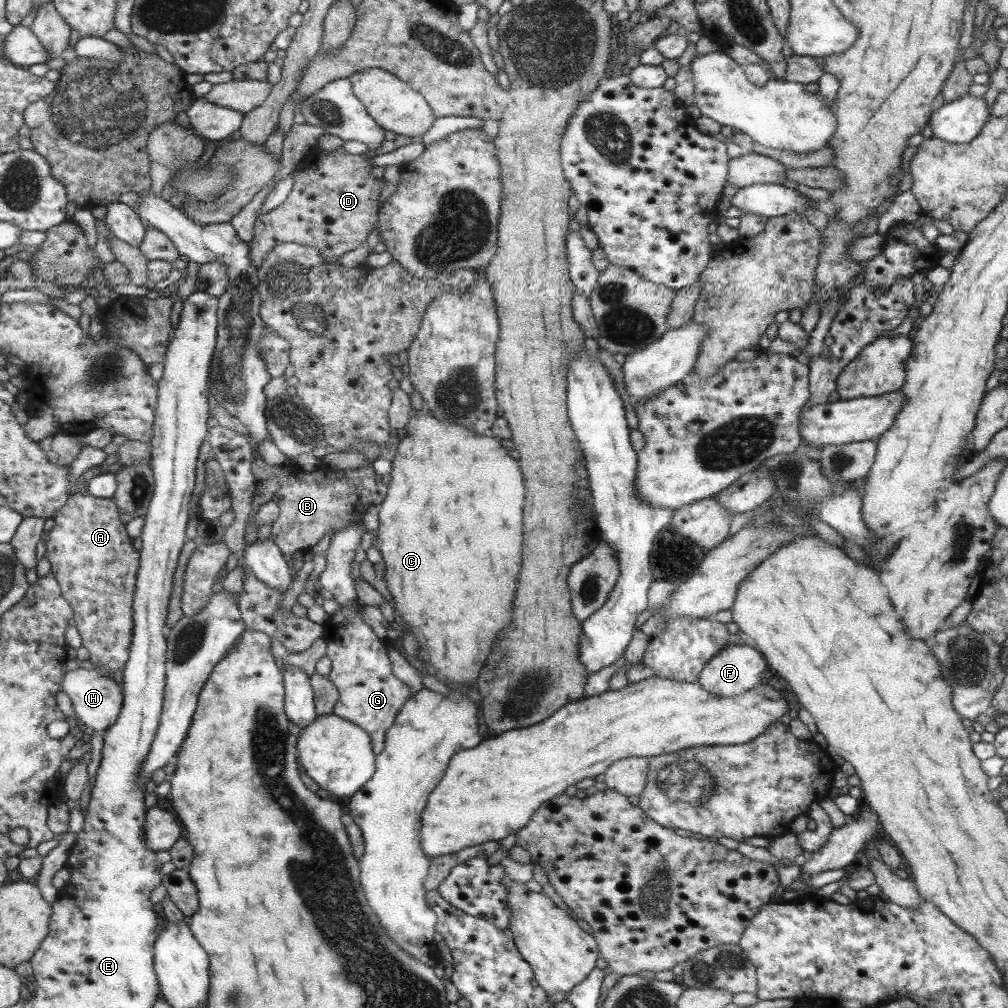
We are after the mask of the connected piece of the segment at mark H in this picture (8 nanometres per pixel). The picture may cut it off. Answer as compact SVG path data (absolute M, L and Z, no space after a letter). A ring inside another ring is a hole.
M79 667L71 670L63 680L61 692L69 696L78 721L102 733L118 722L124 708L124 688L121 688L111 677L97 672L95 668L88 670Z

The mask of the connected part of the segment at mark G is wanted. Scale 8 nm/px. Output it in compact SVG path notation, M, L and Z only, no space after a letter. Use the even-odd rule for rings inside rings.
M348 604L347 606L340 606L338 610L336 610L333 614L329 615L329 618L325 620L325 622L322 624L322 639L326 642L326 649L324 652L324 655L329 658L331 661L330 663L330 670L329 674L327 675L327 678L329 678L329 682L335 686L335 689L337 689L337 703L335 706L333 706L333 710L331 710L331 715L335 715L337 717L340 717L343 720L347 720L353 725L357 725L359 728L363 728L365 732L369 734L369 737L372 740L372 752L374 754L380 754L384 750L384 742L385 742L385 731L388 730L389 727L393 725L393 720L396 719L397 712L400 711L400 709L404 706L404 703L411 698L411 694L409 692L409 688L401 683L398 678L394 677L392 675L390 665L389 665L389 659L387 659L387 650L385 649L388 642L384 641L380 638L377 638L375 635L375 632L372 631L371 628L369 628L369 625L365 624L364 620L361 620L361 604Z

